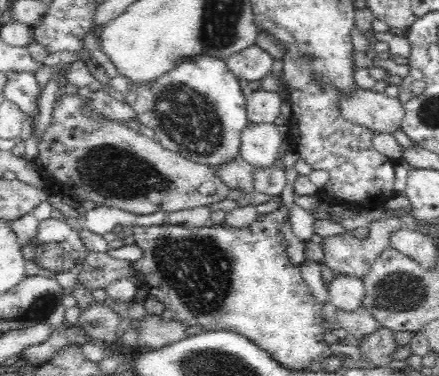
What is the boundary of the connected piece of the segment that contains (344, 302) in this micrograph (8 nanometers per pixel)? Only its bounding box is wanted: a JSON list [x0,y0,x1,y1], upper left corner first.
[326,275,365,312]

